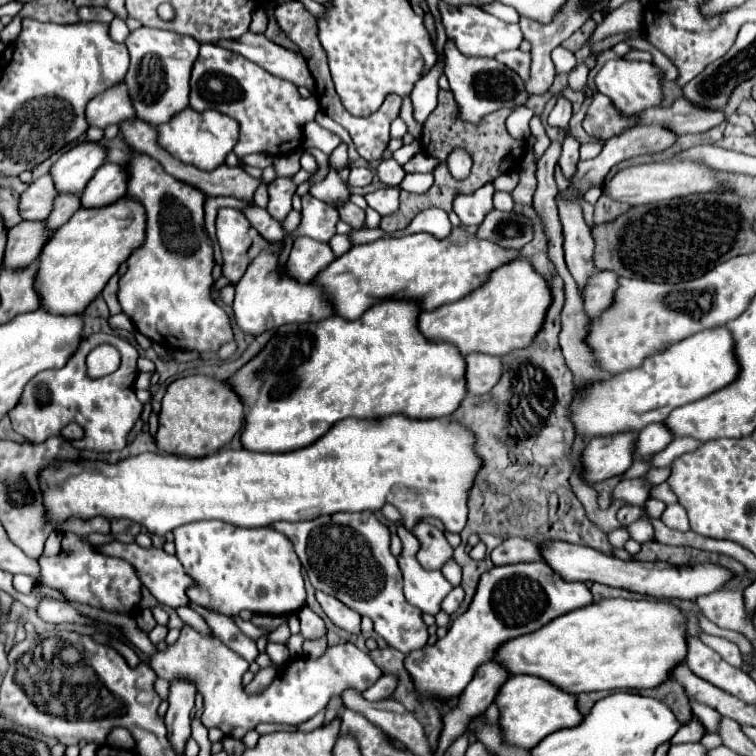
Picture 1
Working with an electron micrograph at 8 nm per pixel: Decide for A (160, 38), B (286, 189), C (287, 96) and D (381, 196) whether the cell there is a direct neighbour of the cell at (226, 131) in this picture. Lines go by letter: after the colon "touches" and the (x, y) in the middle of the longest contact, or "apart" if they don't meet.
A: touches (173, 118)
B: apart
C: touches (223, 115)
D: apart

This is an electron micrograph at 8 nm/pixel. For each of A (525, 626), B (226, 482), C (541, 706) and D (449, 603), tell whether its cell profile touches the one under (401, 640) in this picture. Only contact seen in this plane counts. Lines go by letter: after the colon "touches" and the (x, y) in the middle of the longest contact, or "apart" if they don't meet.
A: touches (415, 650)
B: touches (321, 515)
C: apart
D: apart

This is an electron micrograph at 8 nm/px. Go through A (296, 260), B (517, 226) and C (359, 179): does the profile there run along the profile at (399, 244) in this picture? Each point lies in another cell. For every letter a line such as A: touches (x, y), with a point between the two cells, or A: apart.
A: touches (324, 269)
B: touches (496, 242)
C: apart

